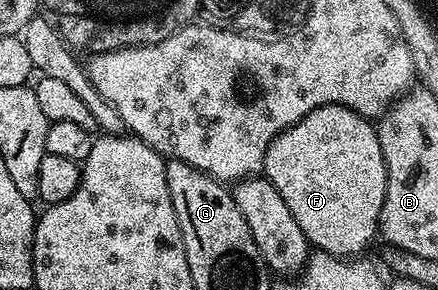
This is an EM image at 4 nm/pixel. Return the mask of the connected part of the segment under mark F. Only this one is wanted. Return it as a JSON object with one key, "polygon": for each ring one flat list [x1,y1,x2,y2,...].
{"polygon":[[324,104,310,111,285,130,280,131,267,148,263,158,262,172,267,180,269,180,278,190,283,200,285,200,286,206,288,206,290,212,292,212,292,216,296,218,298,229,303,228,303,226,310,228,310,235,307,237,308,240,312,236,368,236,372,240,377,237,379,231,378,218,381,214,387,188,386,166,380,148,378,131,375,128,375,125,369,119,364,118,352,109,348,109,344,105]]}

